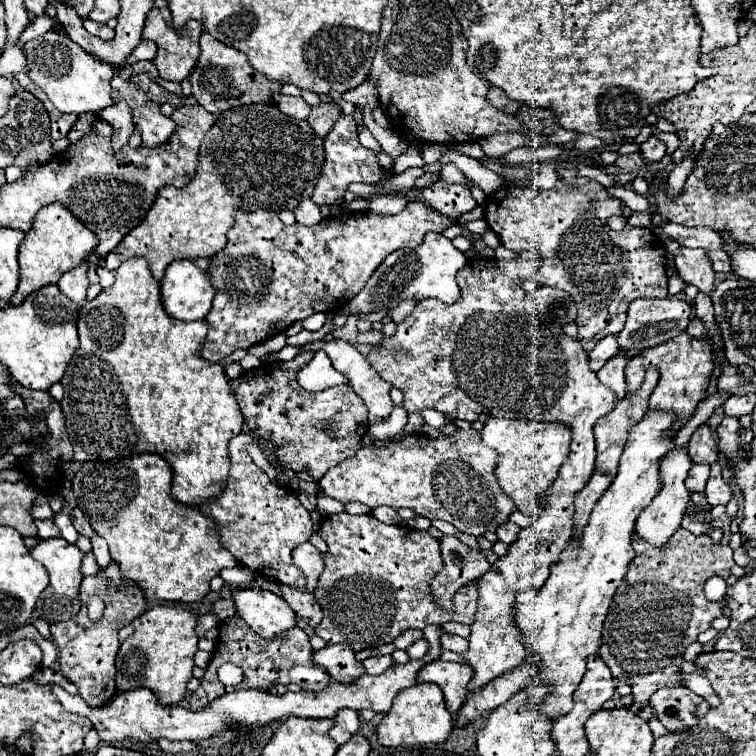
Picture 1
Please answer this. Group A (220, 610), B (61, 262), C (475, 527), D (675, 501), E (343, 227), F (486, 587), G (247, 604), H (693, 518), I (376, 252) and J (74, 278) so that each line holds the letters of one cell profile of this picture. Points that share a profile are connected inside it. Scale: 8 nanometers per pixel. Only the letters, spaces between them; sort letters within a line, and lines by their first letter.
A
B
C
D
E I
F
G
H
J

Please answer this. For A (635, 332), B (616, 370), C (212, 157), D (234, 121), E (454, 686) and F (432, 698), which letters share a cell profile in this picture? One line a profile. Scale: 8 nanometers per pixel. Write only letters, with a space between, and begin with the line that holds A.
A
B
C D
E
F

